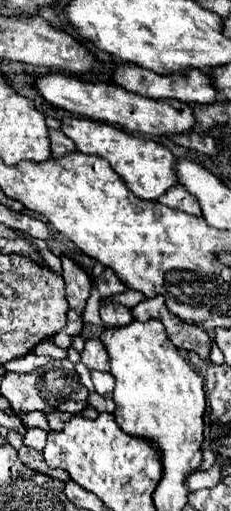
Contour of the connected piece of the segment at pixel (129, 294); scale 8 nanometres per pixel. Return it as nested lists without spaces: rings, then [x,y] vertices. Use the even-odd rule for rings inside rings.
[[[125,290],[123,294],[117,294],[115,298],[107,298],[107,300],[115,300],[115,302],[121,302],[125,304],[127,308],[133,308],[139,300],[143,300],[145,296],[141,292],[135,292],[135,290]]]

